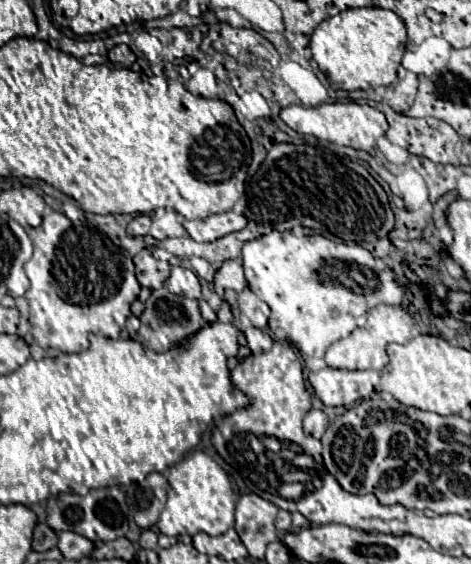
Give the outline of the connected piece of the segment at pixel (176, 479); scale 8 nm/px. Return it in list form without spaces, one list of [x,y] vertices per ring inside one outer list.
[[[188,452],[178,464],[170,468],[168,474],[168,500],[160,514],[158,528],[166,536],[178,534],[196,534],[206,532],[210,536],[224,534],[234,526],[234,504],[236,496],[232,492],[228,474],[204,452]]]

